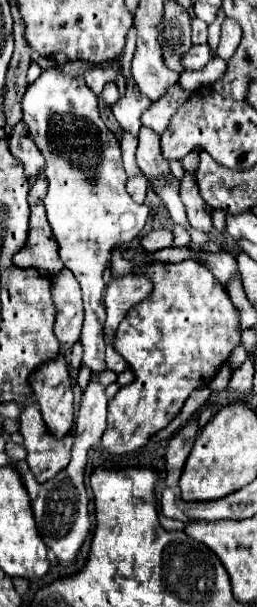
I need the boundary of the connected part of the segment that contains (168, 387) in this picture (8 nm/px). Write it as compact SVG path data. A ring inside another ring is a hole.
M185 259L179 263L151 263L133 273L147 275L153 283L153 293L125 315L113 341L115 351L129 363L135 381L121 387L107 403L107 429L101 445L111 455L127 455L143 447L151 435L161 431L181 411L183 403L195 389L207 387L213 381L221 365L229 359L233 347L241 341L239 313L233 307L227 289L203 265Z

